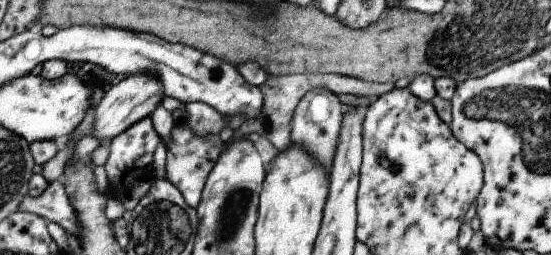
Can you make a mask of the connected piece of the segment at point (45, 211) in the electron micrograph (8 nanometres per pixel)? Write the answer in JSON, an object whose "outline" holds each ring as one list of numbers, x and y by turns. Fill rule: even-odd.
{"outline":[[60,179,51,182,45,192,37,197,25,195,18,211,38,215,46,219,47,222,53,221,63,227,69,235,74,235,76,238,79,238,79,233,81,233,77,213,71,205]]}

